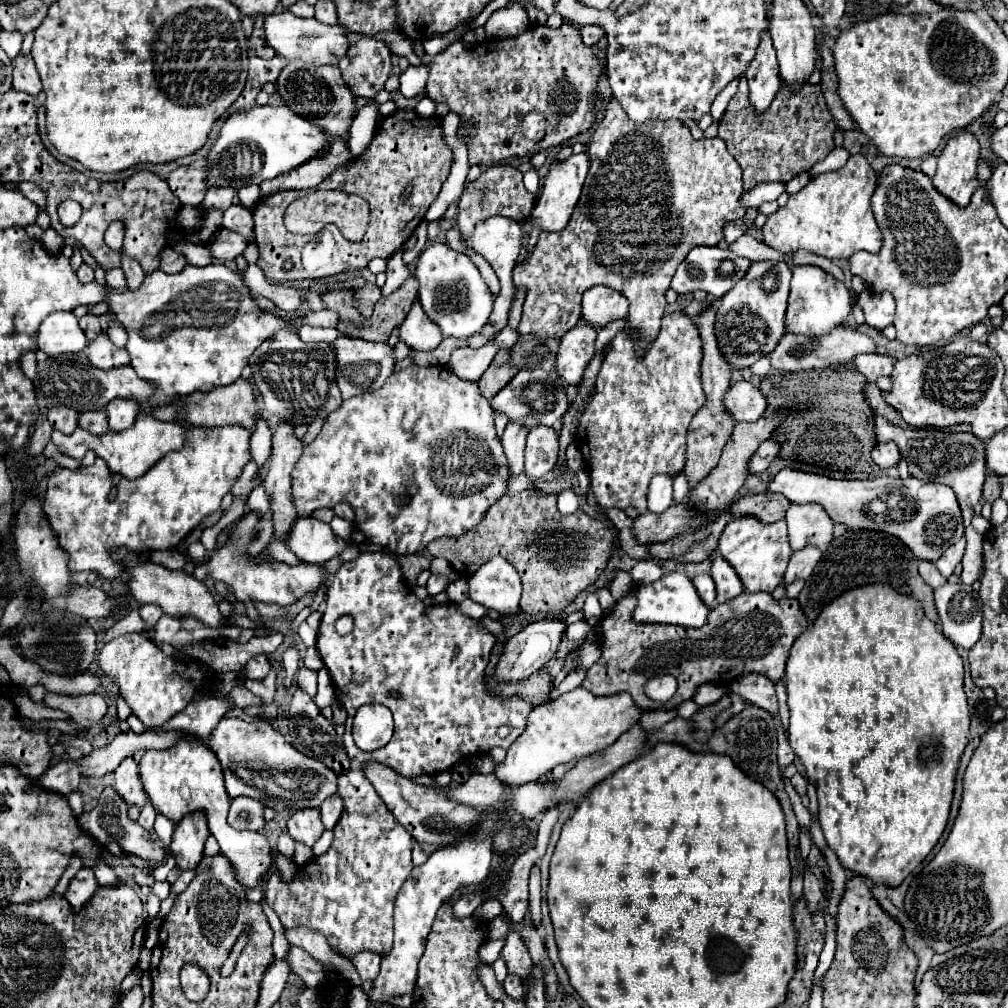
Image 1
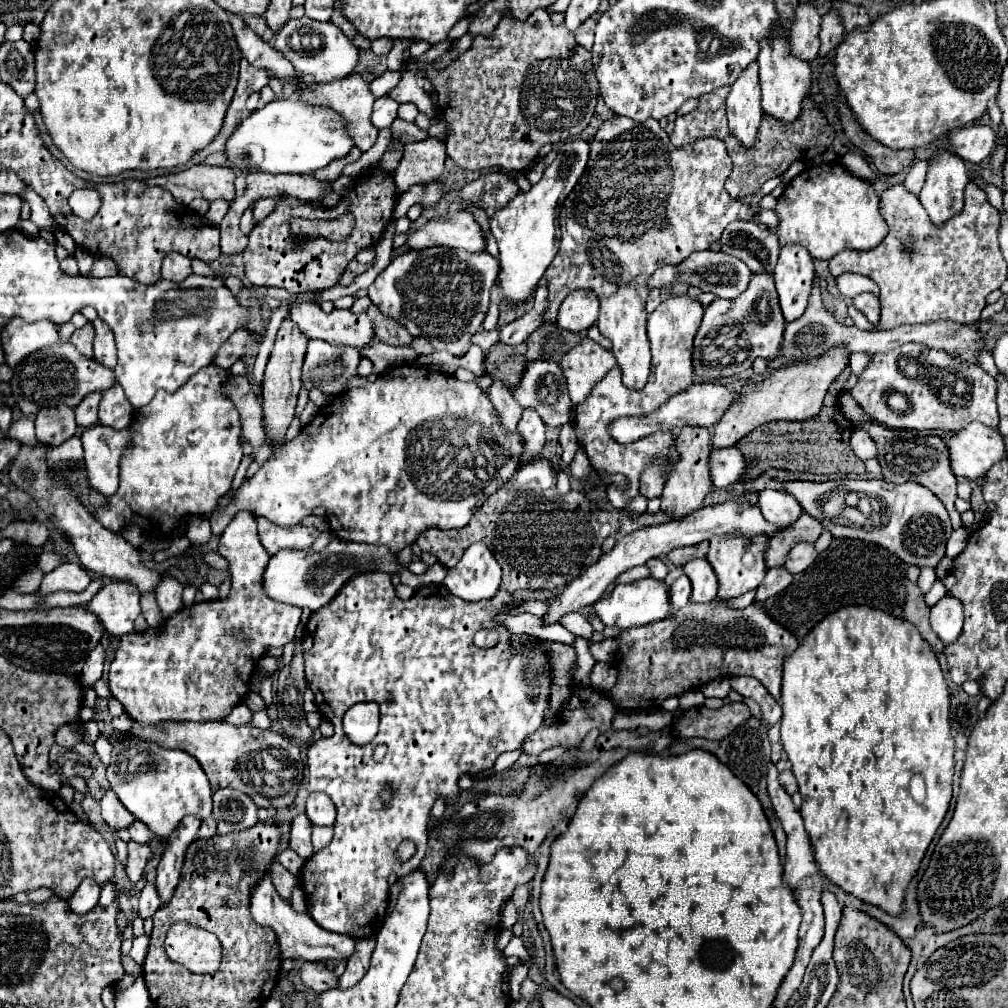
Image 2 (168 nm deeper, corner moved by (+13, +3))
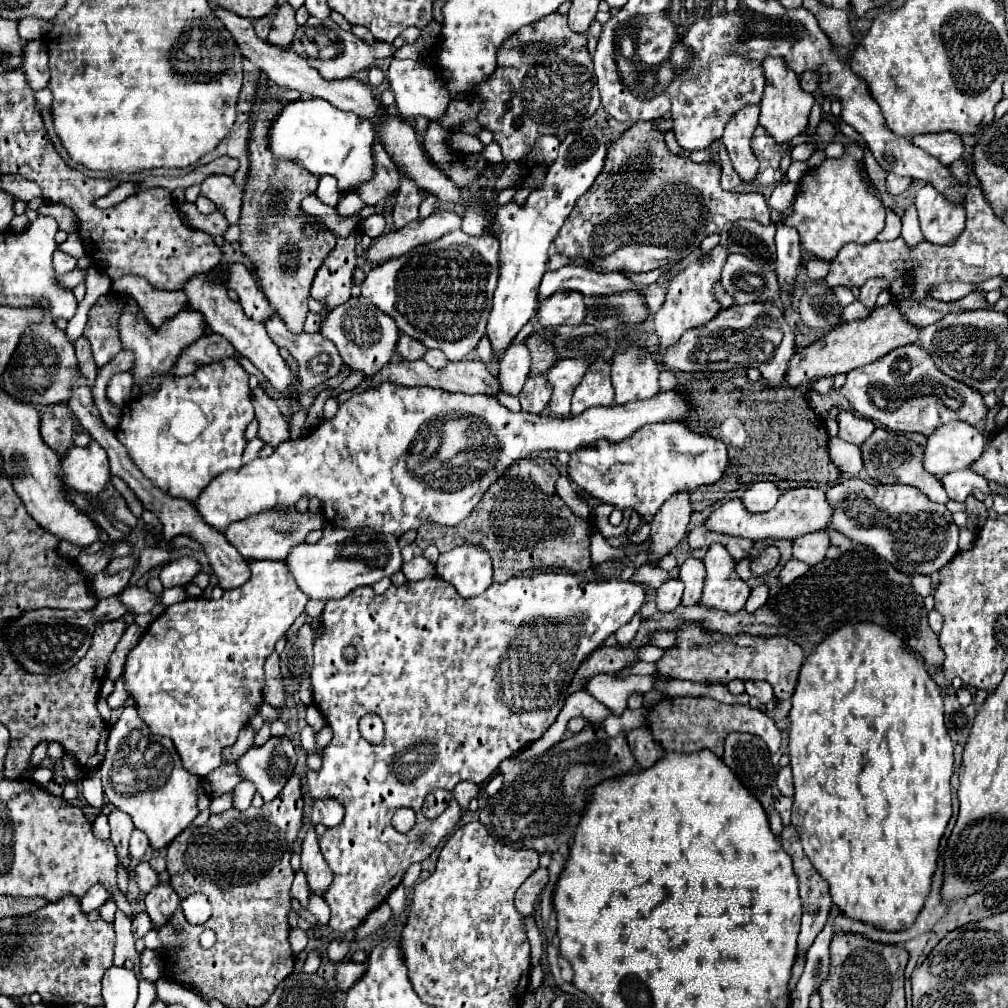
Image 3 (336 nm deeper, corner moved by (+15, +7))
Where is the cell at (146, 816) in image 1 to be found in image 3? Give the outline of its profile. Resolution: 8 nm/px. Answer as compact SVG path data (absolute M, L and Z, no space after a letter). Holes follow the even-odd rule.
M133 830L133 834L131 834L131 842L129 842L129 852L131 852L131 858L139 860L139 858L147 852L147 848L149 848L149 842L145 840L145 834L141 834L141 832Z

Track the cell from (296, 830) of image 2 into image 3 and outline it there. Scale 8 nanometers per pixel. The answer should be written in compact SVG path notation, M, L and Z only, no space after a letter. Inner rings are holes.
M313 828L307 832L305 842L303 842L301 870L307 874L311 894L323 896L329 890L329 884L333 882L333 872L317 848L317 834Z

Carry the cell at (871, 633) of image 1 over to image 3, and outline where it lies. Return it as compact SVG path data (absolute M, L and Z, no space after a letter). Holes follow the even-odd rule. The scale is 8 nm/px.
M855 624L845 626L823 640L815 652L811 652L801 668L799 684L791 698L793 708L789 712L791 730L789 730L789 756L795 780L795 796L793 796L793 818L791 824L797 828L803 850L813 862L815 870L821 874L823 880L831 886L831 898L839 912L843 912L851 920L859 920L871 924L879 930L887 932L901 932L909 928L917 914L923 910L925 898L931 892L933 874L937 868L939 856L939 840L945 834L945 828L951 820L951 774L953 774L953 742L945 732L943 724L943 700L937 684L927 674L925 662L917 660L915 652L909 652L905 644L891 632L875 624Z

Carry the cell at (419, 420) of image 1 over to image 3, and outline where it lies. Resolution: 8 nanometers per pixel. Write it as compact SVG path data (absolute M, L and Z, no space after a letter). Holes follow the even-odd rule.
M381 384L381 388L375 388L375 390L365 390L363 394L355 394L351 396L347 402L339 404L339 410L337 414L333 416L333 420L323 420L317 428L313 428L313 432L307 436L307 438L299 438L299 440L287 440L285 444L281 444L269 458L255 458L253 462L241 466L239 470L227 470L223 474L219 474L201 494L197 500L193 500L191 504L195 506L195 510L199 512L201 520L207 522L209 526L217 528L217 530L223 530L227 528L231 522L237 522L237 520L243 520L247 516L253 516L257 512L263 512L263 510L271 510L275 506L281 506L281 508L291 508L297 504L297 500L301 496L309 496L309 498L319 498L321 500L321 506L323 506L323 514L327 518L329 524L333 526L341 526L341 528L347 528L347 530L353 530L353 528L361 528L361 526L371 526L379 532L387 532L387 534L393 534L393 536L403 536L407 530L413 530L413 528L419 528L423 522L433 522L433 524L445 524L445 526L457 526L459 522L463 522L471 510L479 504L479 500L483 498L483 494L487 492L487 488L509 468L513 466L517 460L521 458L527 458L529 454L533 452L541 452L541 450L565 450L565 452L573 452L575 448L579 448L579 444L595 444L597 440L613 440L613 442L621 442L625 440L625 436L631 436L637 428L645 426L645 424L653 424L653 422L677 422L681 420L687 412L691 410L685 394L677 392L677 390L669 390L669 392L661 392L657 394L653 400L643 400L643 402L627 402L623 406L609 406L609 408L589 408L585 410L583 414L579 416L569 416L569 418L555 418L555 416L549 416L549 414L541 414L541 416L535 416L535 414L527 414L527 412L511 412L507 410L505 406L501 406L495 398L491 396L485 396L485 394L453 394L453 392L445 392L445 390L439 390L439 388L429 388L429 386L413 386L413 388L401 388L397 384ZM423 452L427 452L427 456L431 456L431 460L423 462ZM441 470L441 472L439 472Z

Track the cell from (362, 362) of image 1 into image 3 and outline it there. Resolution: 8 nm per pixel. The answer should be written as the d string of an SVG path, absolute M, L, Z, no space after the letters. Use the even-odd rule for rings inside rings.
M273 316L271 320L267 320L265 328L267 328L269 338L271 338L277 346L285 348L285 350L295 358L295 362L297 362L297 366L299 366L299 376L301 376L301 384L303 384L301 390L303 390L303 392L339 374L339 370L341 370L341 366L343 366L343 364L341 364L341 356L339 356L335 344L329 342L325 336L321 336L321 334L307 334L307 332L303 332L303 334L291 334L291 332L287 330L287 326L283 326L283 322L281 322L279 316Z

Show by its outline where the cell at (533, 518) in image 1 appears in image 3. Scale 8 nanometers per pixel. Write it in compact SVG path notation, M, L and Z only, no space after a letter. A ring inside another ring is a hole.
M525 458L513 464L501 480L489 486L481 504L473 508L469 518L455 528L439 524L423 524L417 530L415 544L425 550L435 544L439 552L453 550L455 546L477 544L487 550L493 562L493 580L505 582L525 570L571 570L585 572L591 568L589 536L591 526L577 518L569 506L557 496L553 488L553 470L549 460Z

